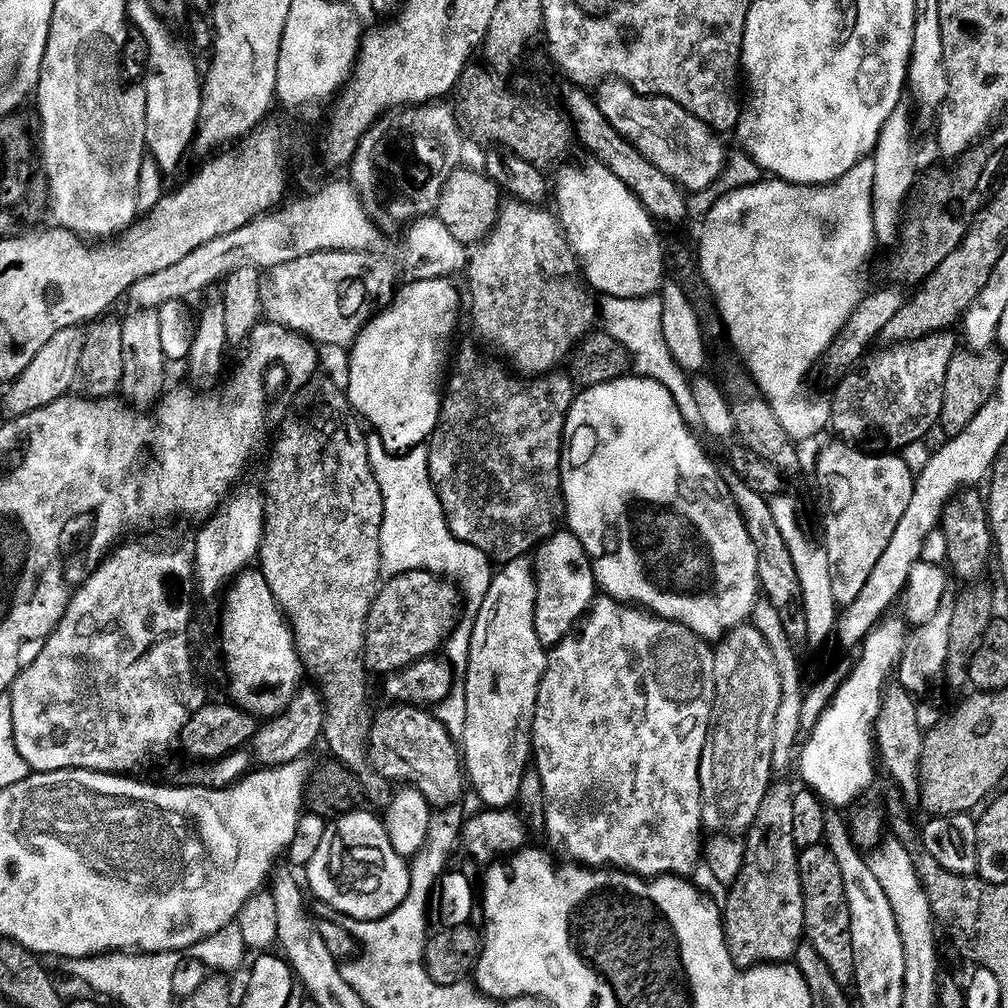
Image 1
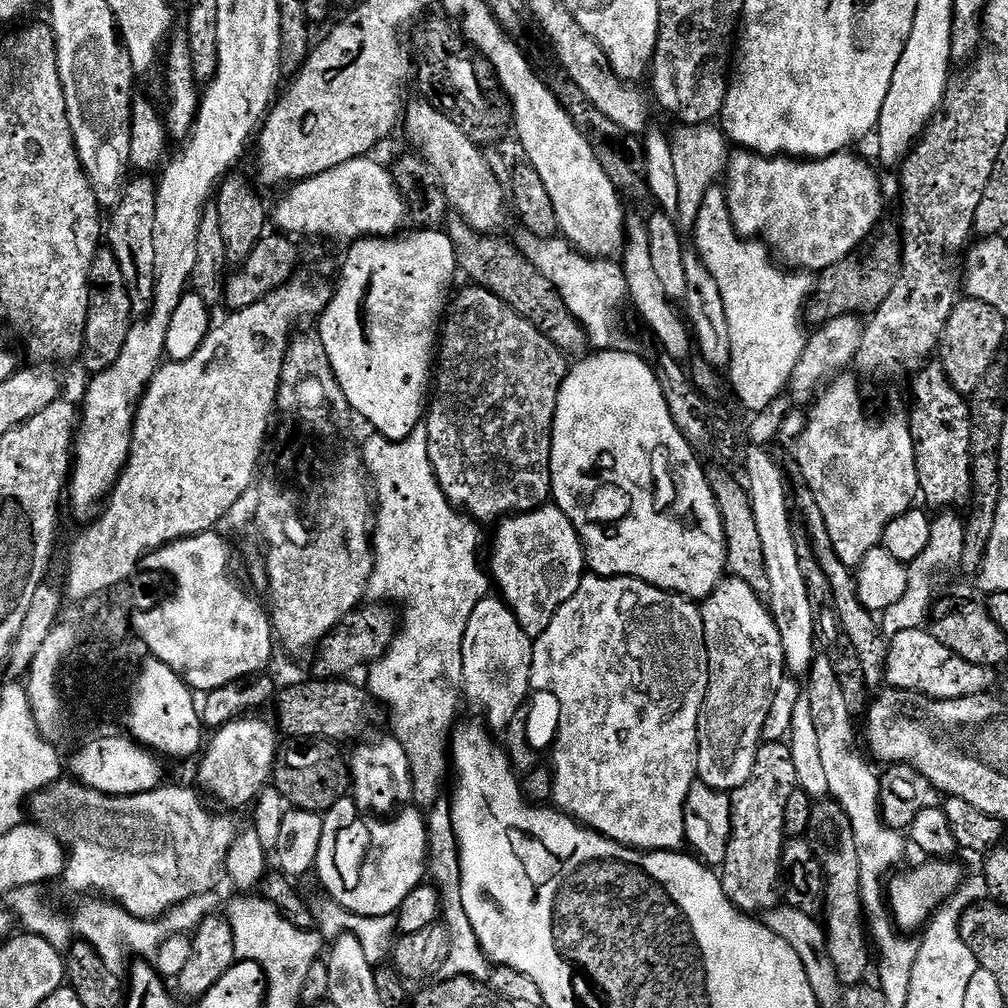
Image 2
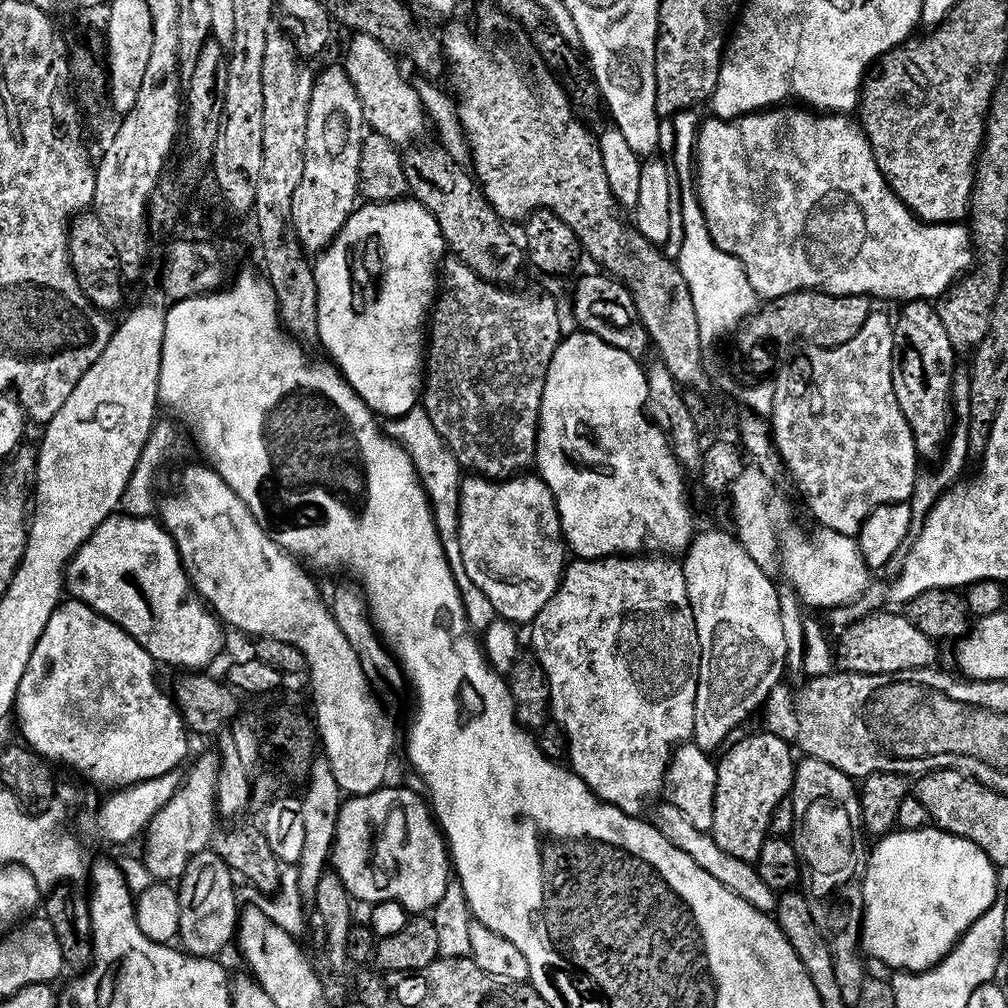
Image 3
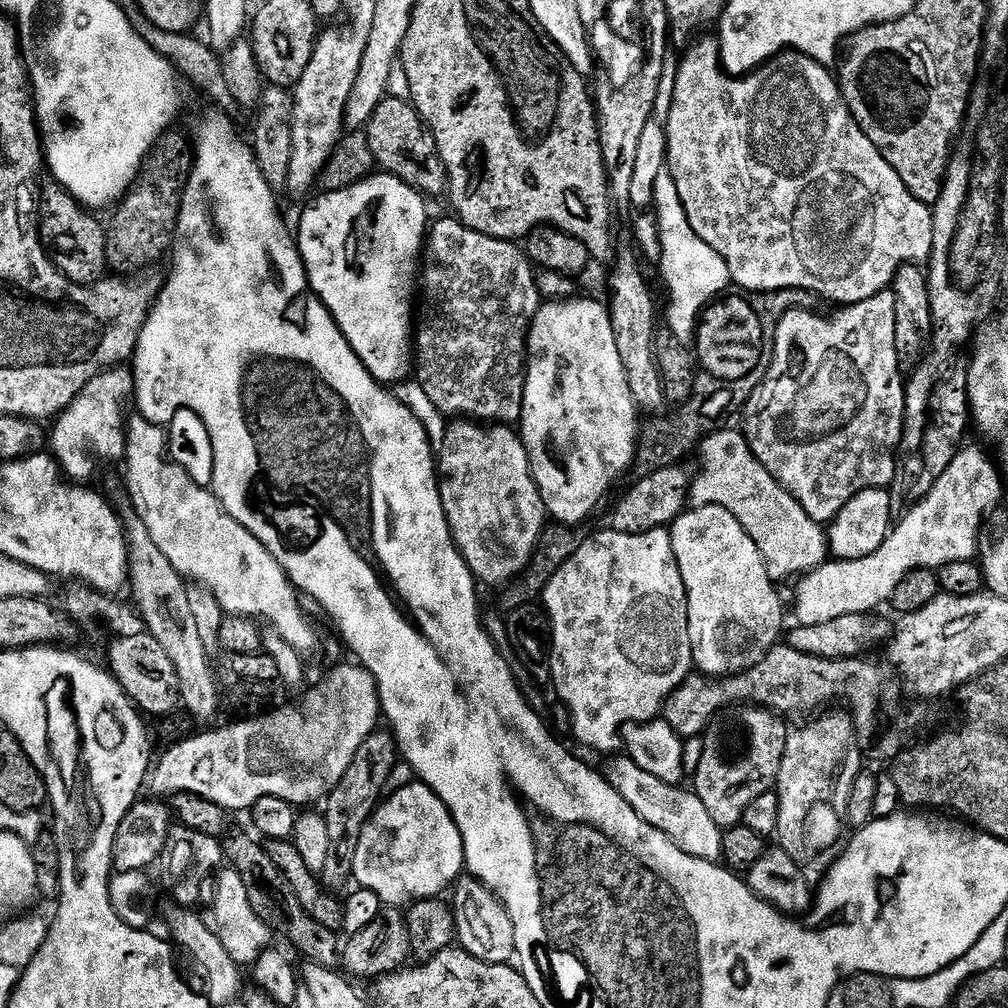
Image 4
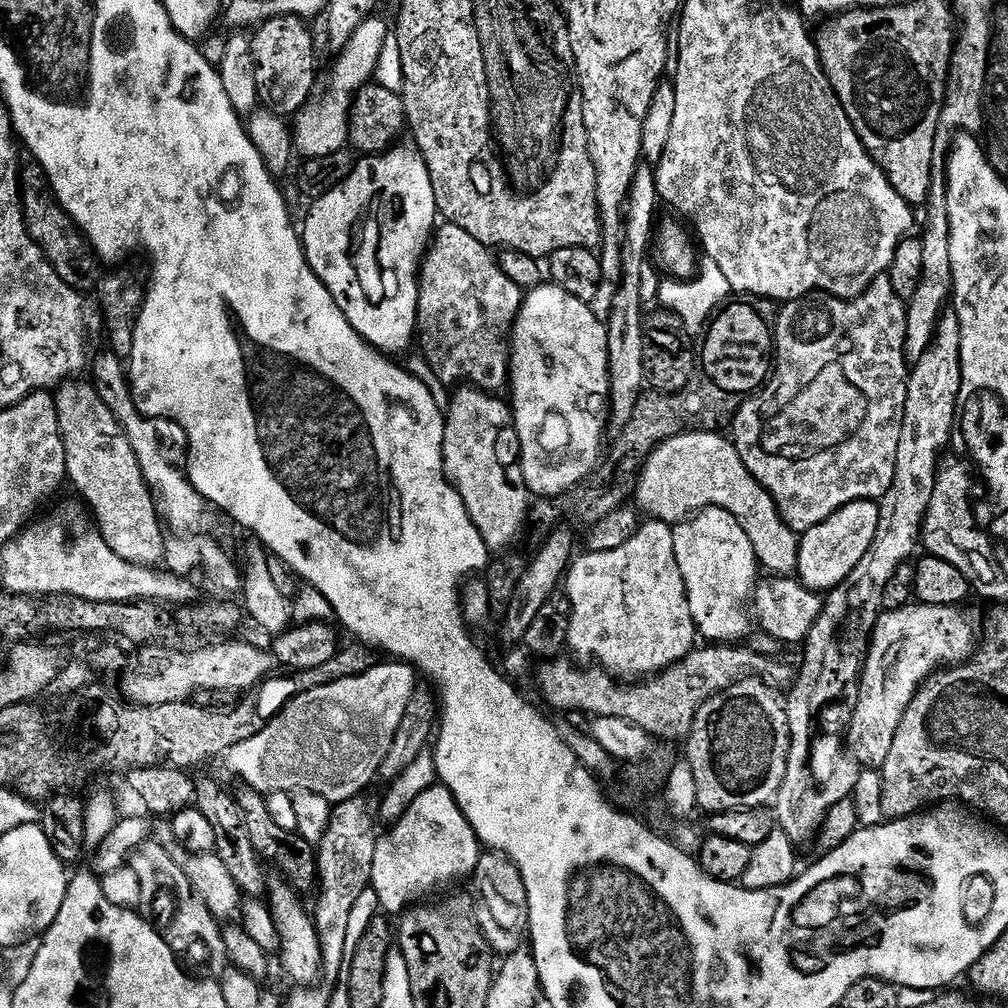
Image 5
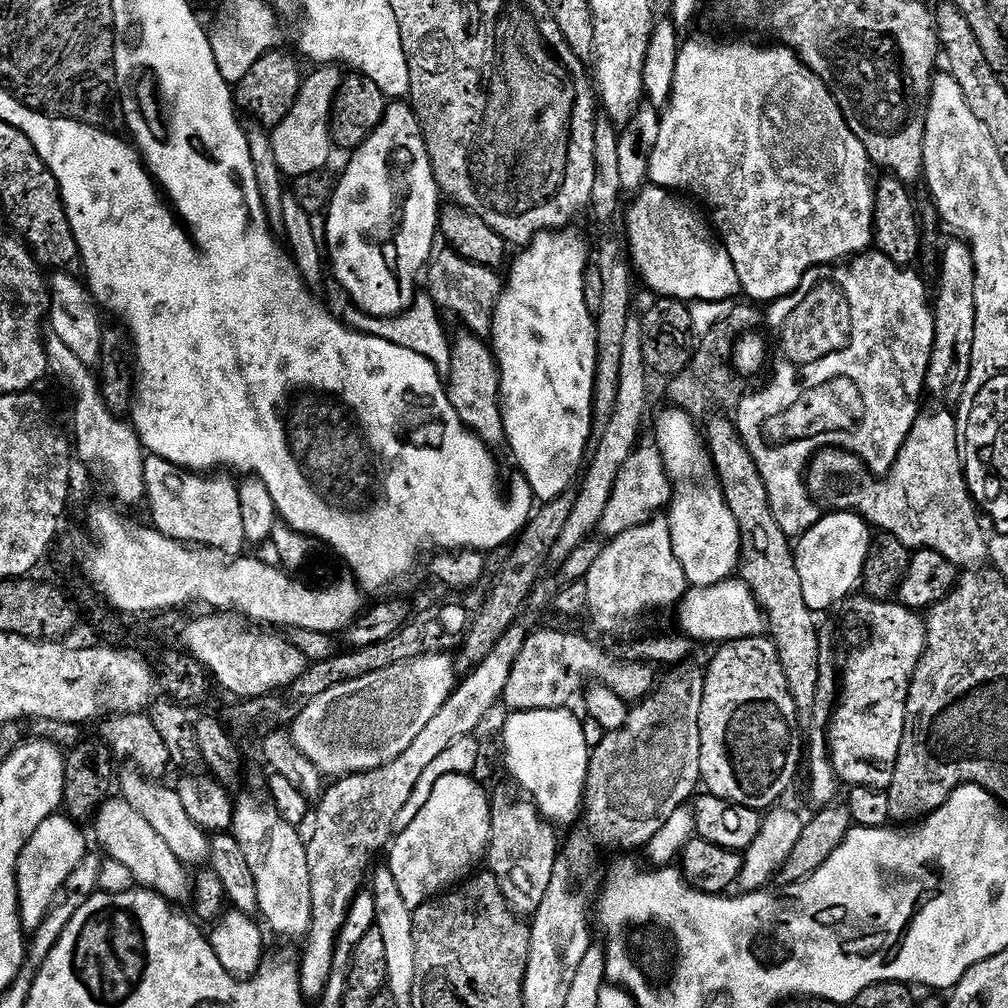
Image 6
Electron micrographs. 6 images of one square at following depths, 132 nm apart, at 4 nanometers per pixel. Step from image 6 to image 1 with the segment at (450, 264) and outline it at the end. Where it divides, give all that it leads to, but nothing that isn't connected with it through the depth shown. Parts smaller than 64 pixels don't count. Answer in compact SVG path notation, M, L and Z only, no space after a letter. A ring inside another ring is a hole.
M468 356L464 360L464 365L460 368L460 373L456 377L449 379L446 384L446 391L442 396L440 406L440 421L435 432L430 437L432 449L426 453L429 464L429 477L432 486L436 489L438 498L444 507L444 516L448 519L448 525L453 534L462 542L482 550L489 560L497 565L509 564L512 560L517 560L519 556L528 556L537 546L544 543L550 537L556 535L562 524L562 489L560 487L560 466L562 463L562 453L566 443L566 425L568 423L568 412L572 408L574 399L574 381L571 375L556 376L560 374L544 374L539 378L524 378L519 380L516 376L511 376L500 364L495 364L492 360L479 360L476 356Z

